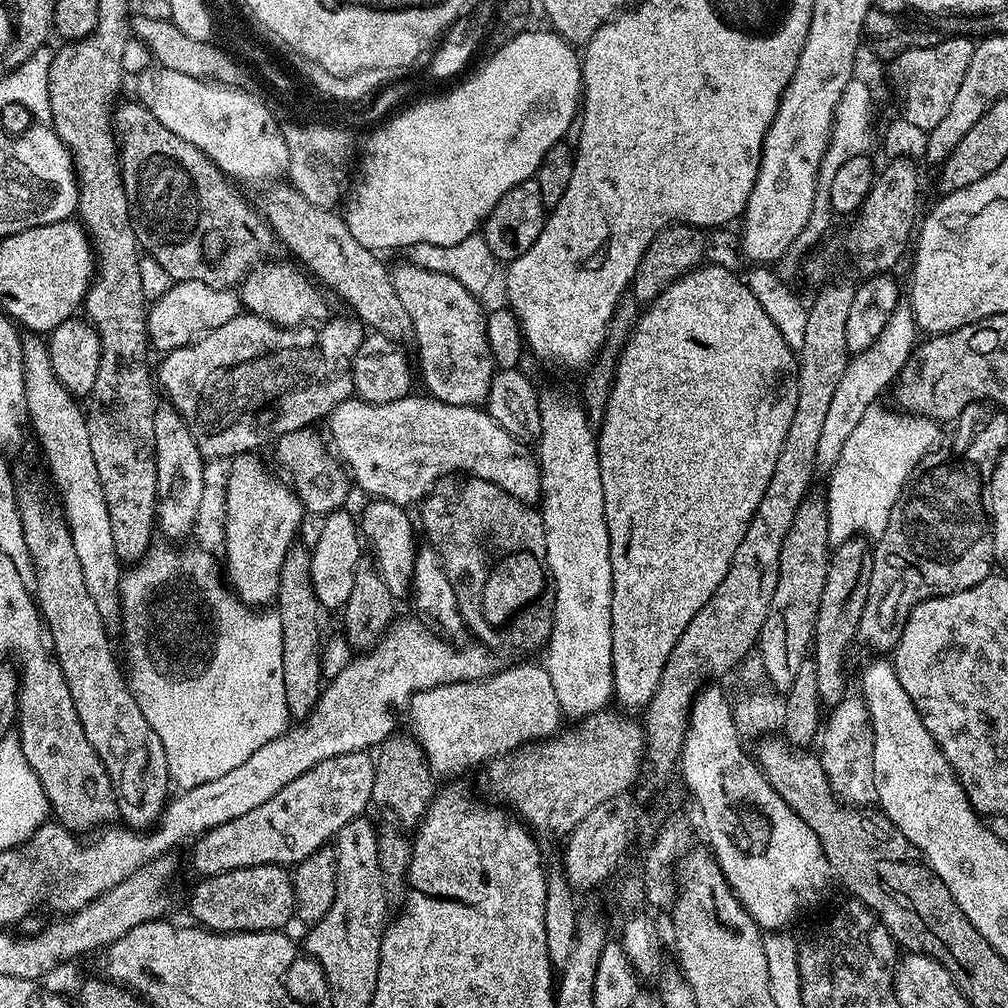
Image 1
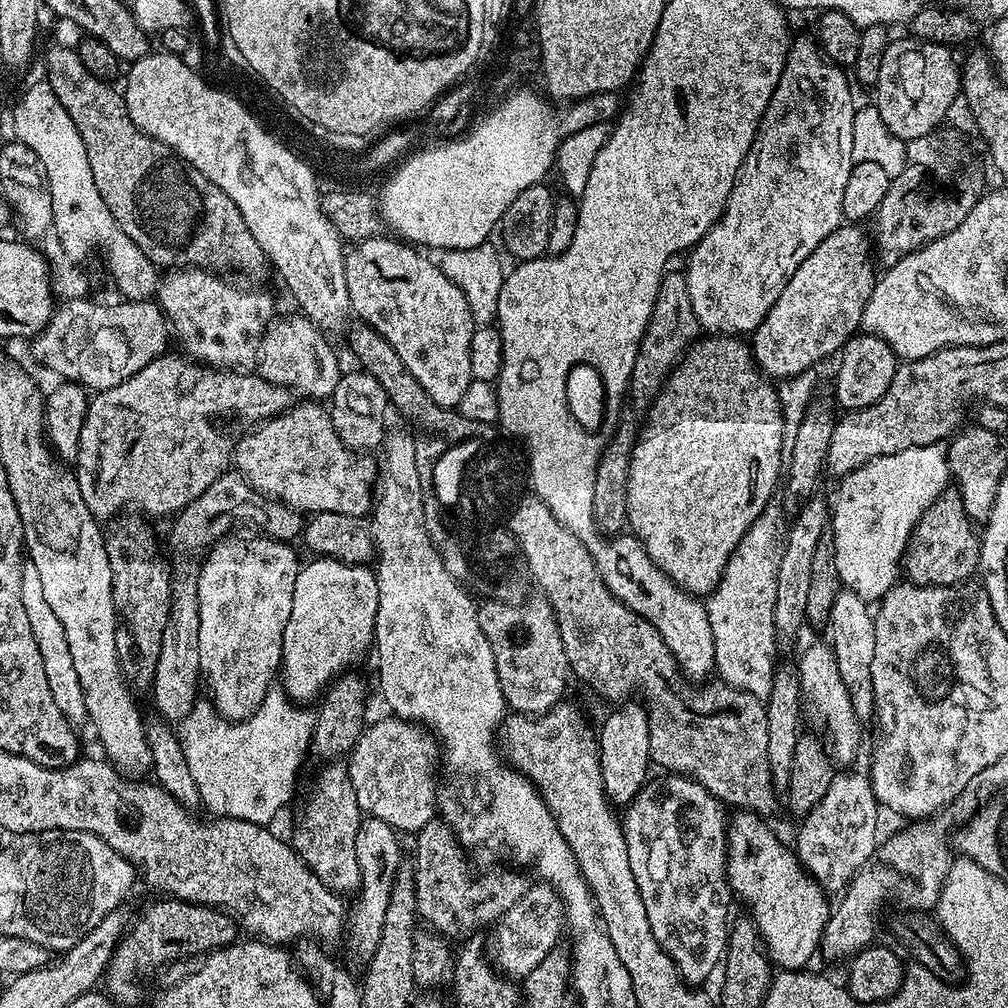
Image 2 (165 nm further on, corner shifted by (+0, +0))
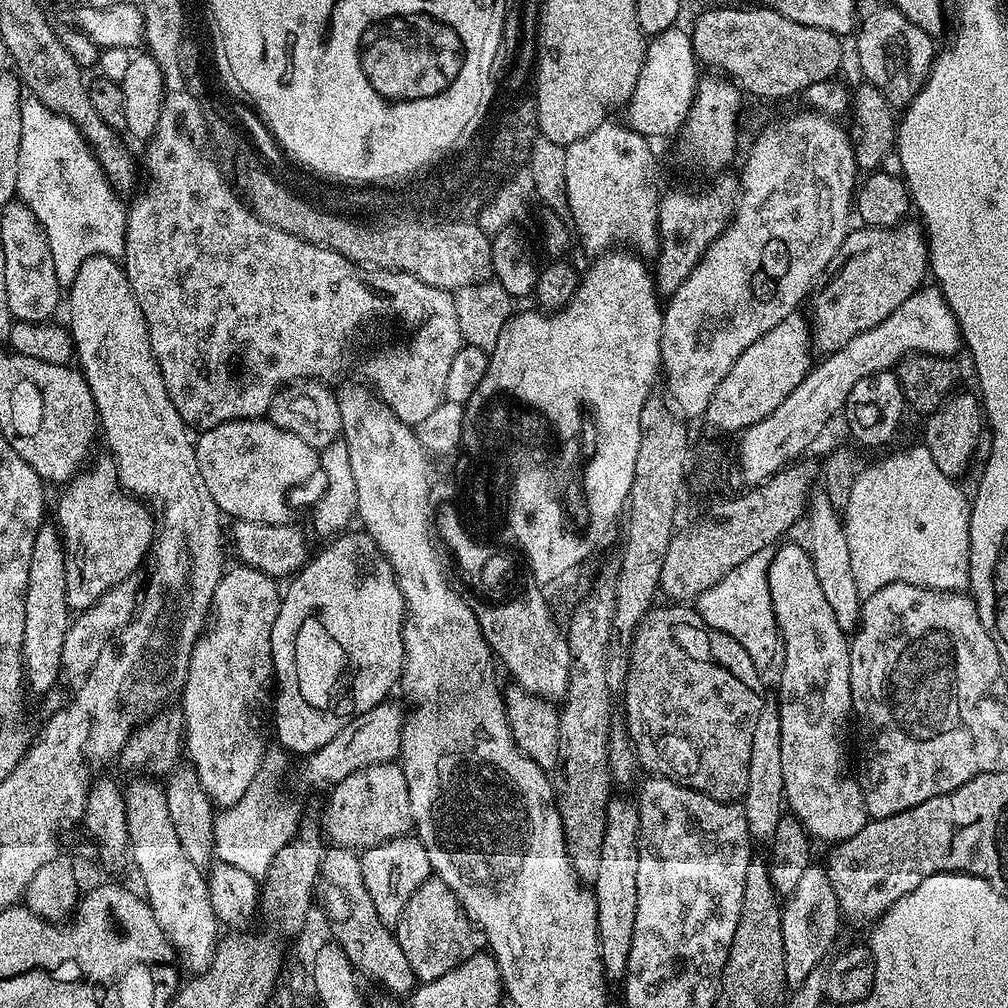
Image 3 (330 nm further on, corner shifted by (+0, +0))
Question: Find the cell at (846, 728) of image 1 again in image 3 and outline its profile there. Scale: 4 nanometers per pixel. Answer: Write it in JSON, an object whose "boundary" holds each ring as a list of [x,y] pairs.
{"boundary":[[[818,864],[808,866],[801,881],[792,894],[785,899],[781,909],[783,956],[786,980],[791,989],[800,988],[802,982],[810,975],[810,972],[818,968],[825,958],[831,953],[842,917],[838,906],[837,895],[833,890],[833,884],[828,878],[827,869],[818,867]]]}

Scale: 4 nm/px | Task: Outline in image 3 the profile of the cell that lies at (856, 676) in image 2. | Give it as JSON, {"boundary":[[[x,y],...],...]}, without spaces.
{"boundary":[[[820,490],[808,501],[806,524],[807,520],[806,547],[814,562],[814,574],[818,574],[818,586],[822,586],[822,594],[826,602],[830,602],[830,610],[834,610],[838,626],[842,626],[845,634],[855,633],[860,623],[862,597],[858,590],[858,582],[854,582],[854,570],[850,567],[850,542],[846,542],[841,511],[836,510],[830,504],[827,494]]]}

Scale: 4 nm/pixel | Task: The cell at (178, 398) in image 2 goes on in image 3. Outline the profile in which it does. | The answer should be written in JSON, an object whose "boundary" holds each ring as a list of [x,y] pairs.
{"boundary":[[[105,460],[105,462],[96,463],[93,468],[87,467],[83,469],[68,485],[65,489],[66,496],[62,497],[56,508],[56,525],[60,529],[61,539],[64,542],[64,561],[66,562],[66,596],[67,596],[67,604],[69,609],[72,609],[76,612],[81,612],[91,606],[94,602],[98,600],[106,592],[106,590],[110,590],[114,587],[114,585],[120,584],[122,581],[133,577],[136,573],[134,573],[140,562],[149,555],[151,551],[151,544],[155,539],[155,525],[156,518],[153,514],[153,511],[149,509],[149,507],[143,502],[137,500],[135,497],[131,497],[125,493],[123,493],[119,480],[116,476],[116,467],[114,463],[110,460]]]}

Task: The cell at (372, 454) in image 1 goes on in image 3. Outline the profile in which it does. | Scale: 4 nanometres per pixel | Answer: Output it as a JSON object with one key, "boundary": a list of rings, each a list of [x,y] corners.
{"boundary":[[[267,418],[258,420],[231,420],[222,426],[205,428],[195,437],[198,470],[202,470],[202,479],[214,502],[225,517],[232,516],[233,521],[245,520],[251,524],[287,524],[288,491],[304,484],[312,475],[317,475],[320,457],[317,449],[311,448],[298,434],[290,434],[274,426]]]}

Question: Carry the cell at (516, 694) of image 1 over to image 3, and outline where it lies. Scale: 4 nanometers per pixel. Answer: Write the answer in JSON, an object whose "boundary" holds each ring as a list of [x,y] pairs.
{"boundary":[[[399,763],[371,764],[369,768],[350,774],[350,778],[342,778],[342,782],[338,782],[328,794],[328,805],[322,815],[322,832],[337,848],[373,848],[413,831],[410,790]]]}

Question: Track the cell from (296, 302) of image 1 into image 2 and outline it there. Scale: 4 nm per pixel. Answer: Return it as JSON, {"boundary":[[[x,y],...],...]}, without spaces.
{"boundary":[[[302,314],[273,319],[260,338],[258,375],[266,383],[291,390],[312,402],[327,401],[334,394],[342,375],[340,360],[328,345],[329,337]]]}

